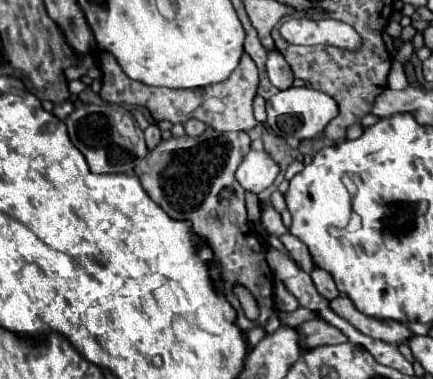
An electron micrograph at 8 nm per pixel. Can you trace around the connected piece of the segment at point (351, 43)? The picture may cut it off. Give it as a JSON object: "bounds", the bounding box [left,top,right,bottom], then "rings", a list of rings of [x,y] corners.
{"bounds":[281,19,361,51],"rings":[[[289,19],[281,25],[281,37],[293,45],[333,45],[357,51],[361,35],[347,23],[337,19]]]}

